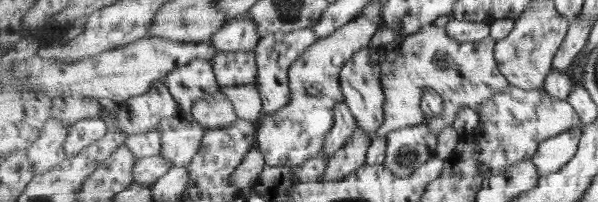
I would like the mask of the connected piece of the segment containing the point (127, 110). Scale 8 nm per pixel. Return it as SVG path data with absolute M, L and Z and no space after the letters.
M160 79L144 94L117 103L117 111L111 111L108 124L115 131L138 135L158 130L161 121L180 110L164 80Z

